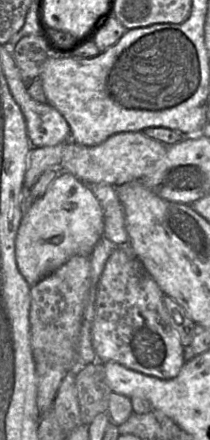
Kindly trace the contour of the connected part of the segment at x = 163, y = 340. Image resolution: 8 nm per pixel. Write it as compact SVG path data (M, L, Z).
M129 245L117 247L106 261L96 297L91 333L98 362L116 362L162 380L176 377L185 363L184 347L171 327L164 297Z

